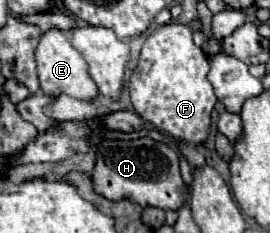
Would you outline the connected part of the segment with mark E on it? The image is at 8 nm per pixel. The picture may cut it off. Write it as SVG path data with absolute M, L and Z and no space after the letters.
M49 29L49 33L43 33L37 51L37 69L39 69L39 81L41 89L49 97L59 97L59 95L71 95L79 101L93 101L97 97L97 85L89 77L89 67L85 65L85 59L81 53L71 45L69 37L59 31L59 29Z

